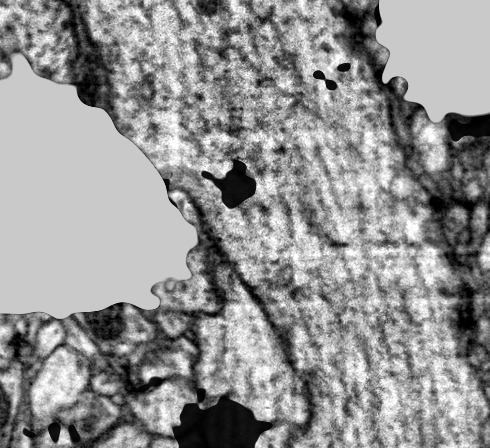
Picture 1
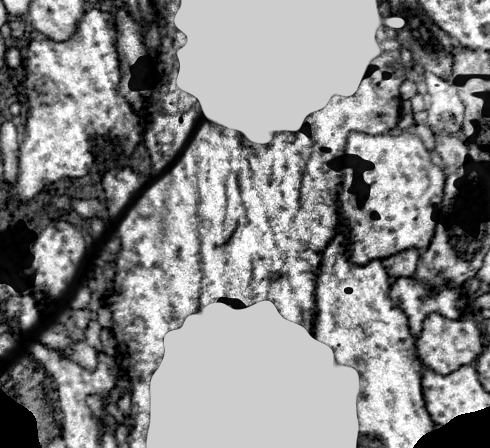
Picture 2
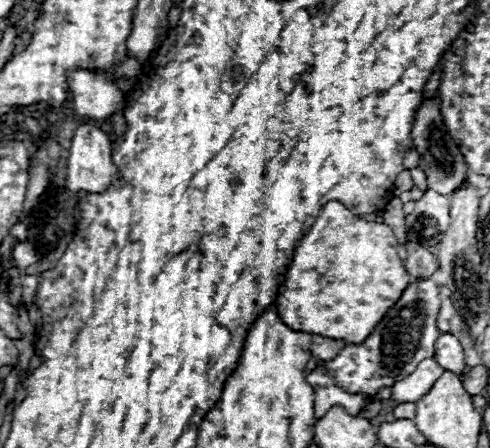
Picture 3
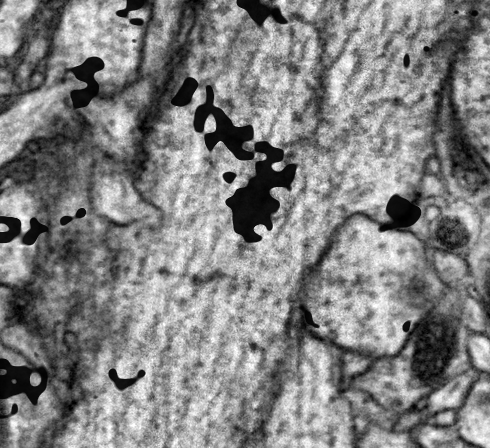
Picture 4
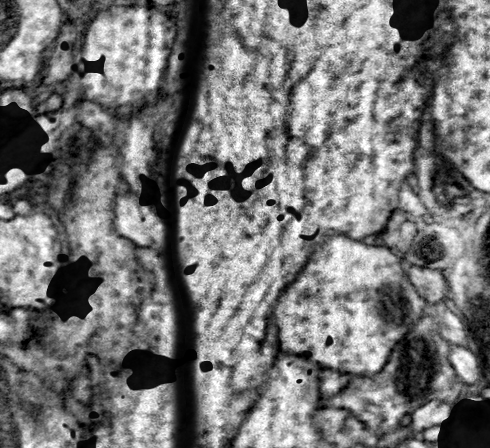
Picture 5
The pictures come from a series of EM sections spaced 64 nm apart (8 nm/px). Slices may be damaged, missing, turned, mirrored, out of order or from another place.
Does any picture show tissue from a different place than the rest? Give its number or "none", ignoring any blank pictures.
none

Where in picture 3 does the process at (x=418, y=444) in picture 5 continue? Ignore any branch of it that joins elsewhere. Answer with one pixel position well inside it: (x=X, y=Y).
(x=402, y=435)

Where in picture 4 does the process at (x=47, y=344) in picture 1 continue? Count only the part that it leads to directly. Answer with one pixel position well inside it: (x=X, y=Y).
(x=482, y=351)

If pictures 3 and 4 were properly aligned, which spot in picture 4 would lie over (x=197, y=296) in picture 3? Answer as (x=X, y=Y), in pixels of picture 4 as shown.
(x=228, y=318)

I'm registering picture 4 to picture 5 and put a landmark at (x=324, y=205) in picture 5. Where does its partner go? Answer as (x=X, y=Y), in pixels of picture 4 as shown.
(x=351, y=188)

